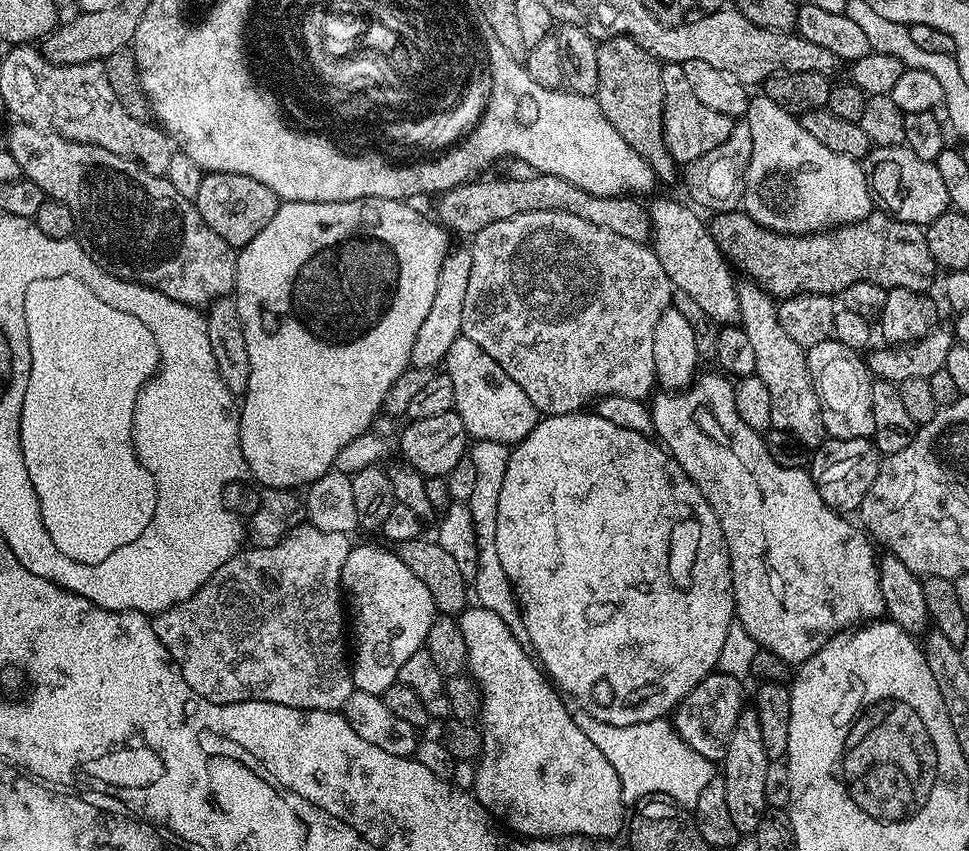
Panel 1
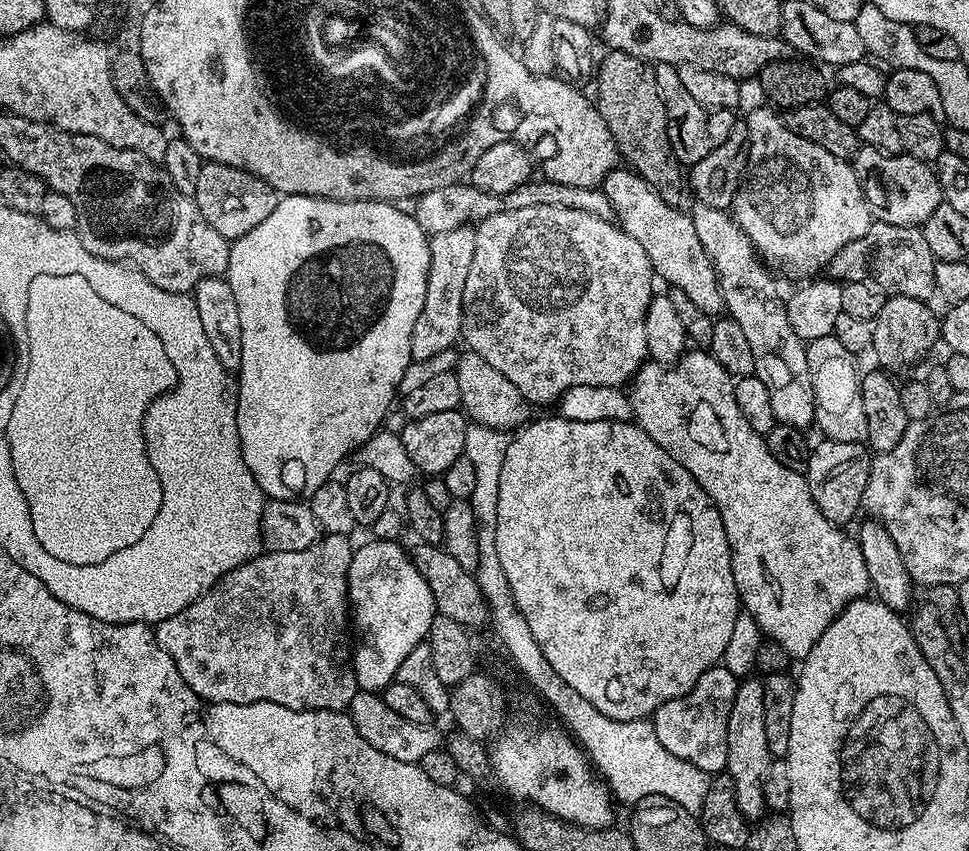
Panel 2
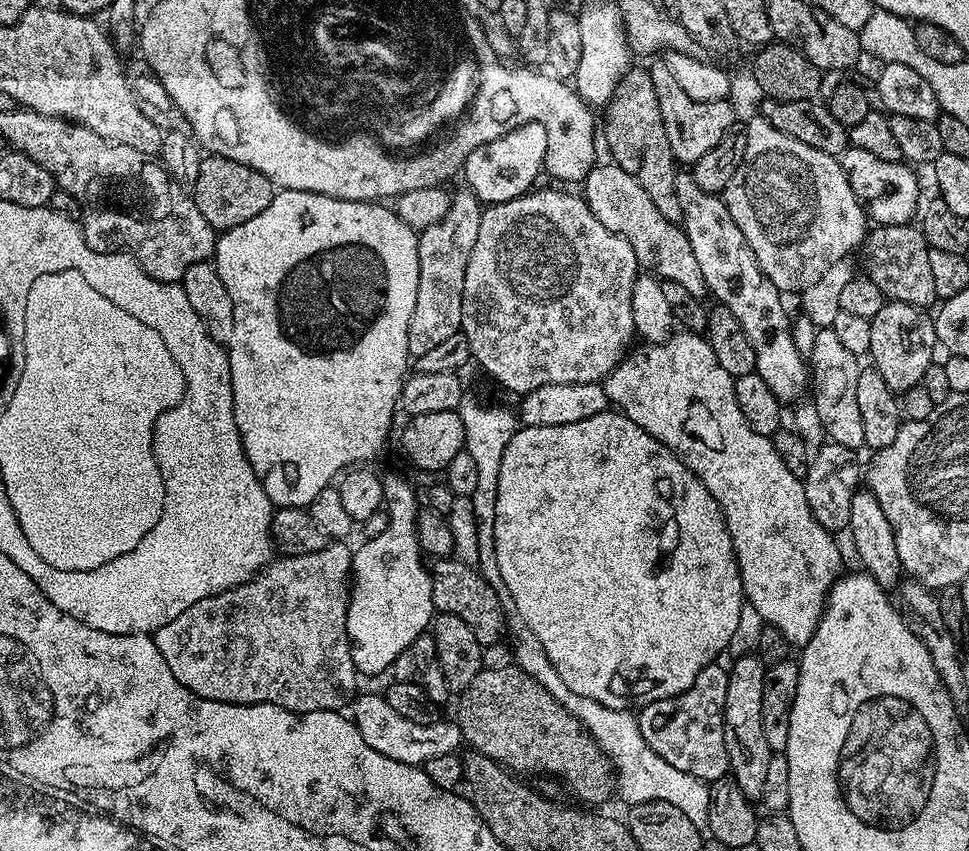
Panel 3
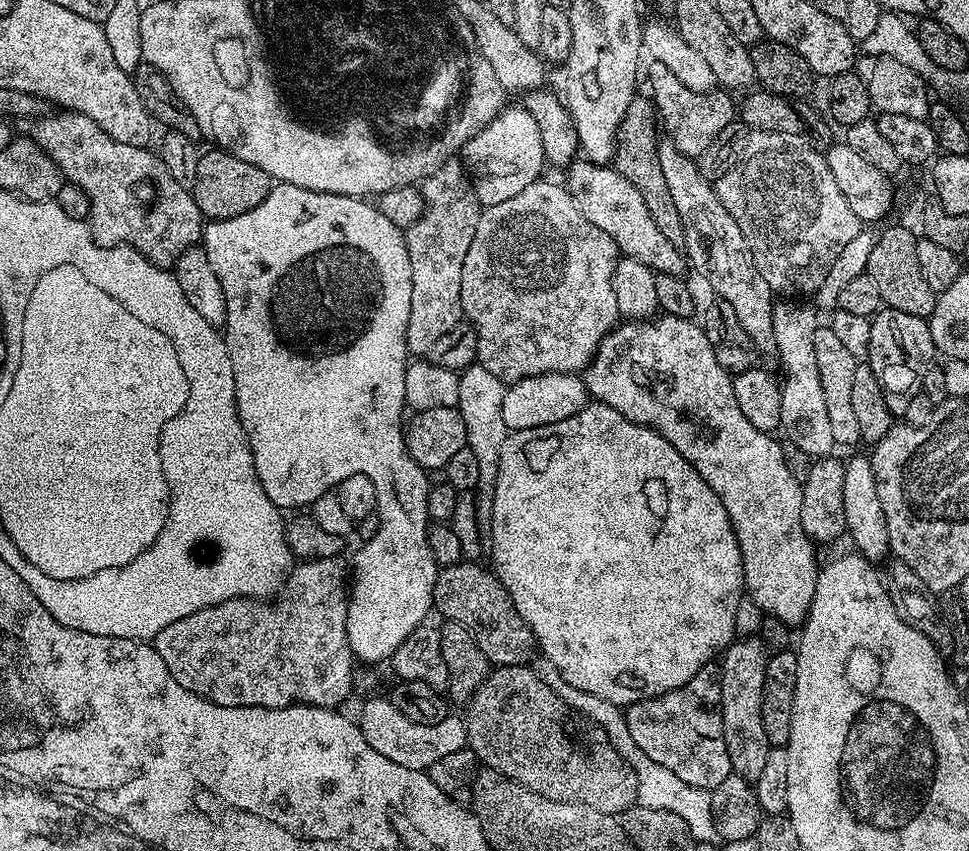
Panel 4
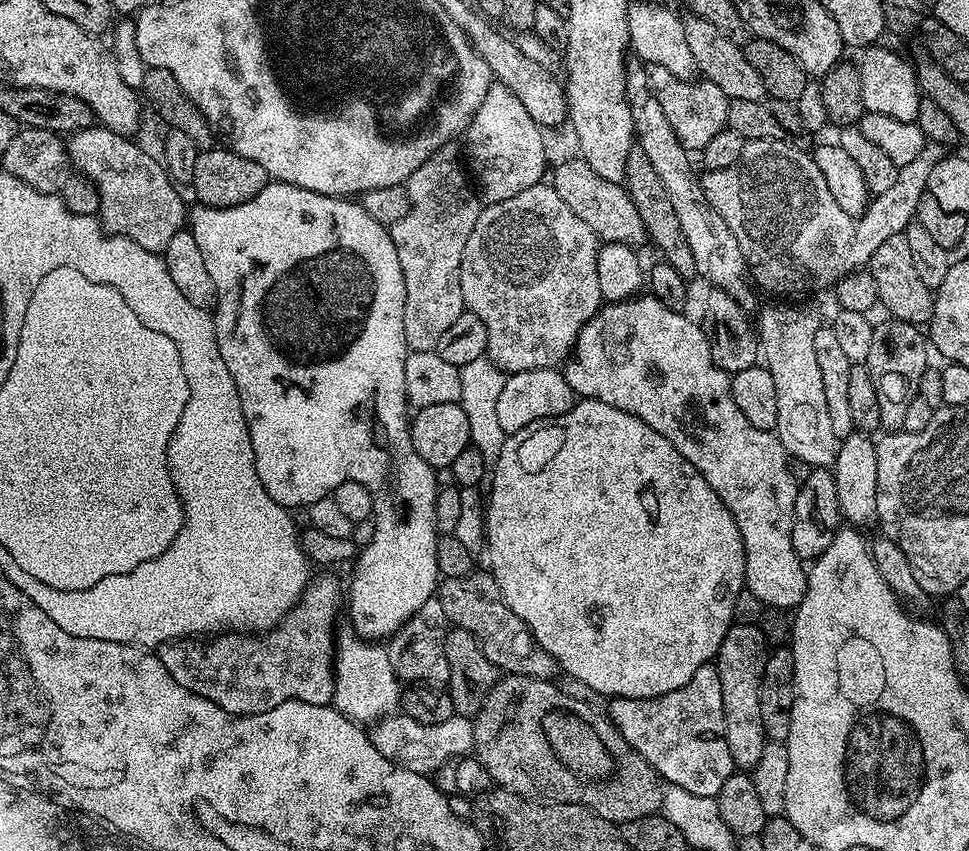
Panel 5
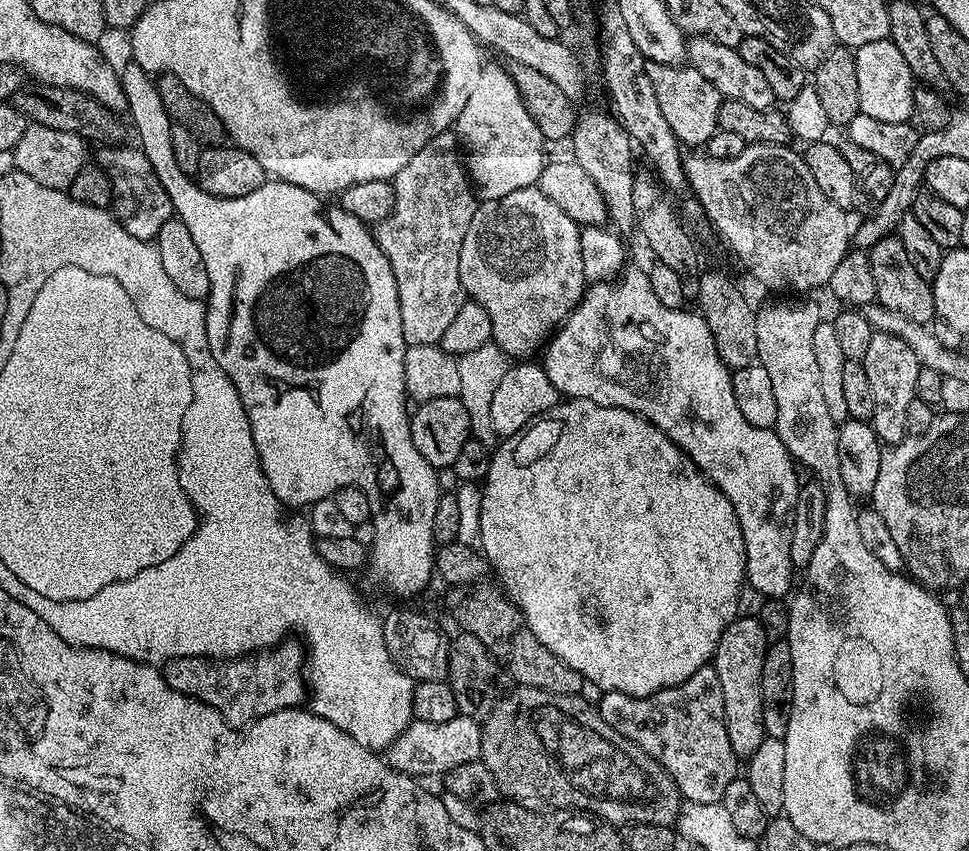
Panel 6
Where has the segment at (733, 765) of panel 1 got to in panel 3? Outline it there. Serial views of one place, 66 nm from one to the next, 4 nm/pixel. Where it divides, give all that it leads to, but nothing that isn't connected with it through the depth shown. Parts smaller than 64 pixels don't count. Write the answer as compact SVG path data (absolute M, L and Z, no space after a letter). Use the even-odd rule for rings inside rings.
M747 654L735 657L728 668L726 686L726 714L724 715L724 733L726 734L726 754L731 779L738 782L742 794L756 802L760 800L766 786L766 773L770 771L770 742L762 730L762 682L765 663L759 655Z

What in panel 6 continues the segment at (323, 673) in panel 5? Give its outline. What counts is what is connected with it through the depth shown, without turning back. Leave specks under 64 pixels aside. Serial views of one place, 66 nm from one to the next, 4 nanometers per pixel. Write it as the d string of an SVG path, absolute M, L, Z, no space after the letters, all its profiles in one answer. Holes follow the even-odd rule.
M285 638L274 648L235 658L174 658L163 665L164 681L174 690L218 710L231 728L243 730L258 718L266 718L266 714L298 708L305 703L306 648L299 639L292 639L296 638Z

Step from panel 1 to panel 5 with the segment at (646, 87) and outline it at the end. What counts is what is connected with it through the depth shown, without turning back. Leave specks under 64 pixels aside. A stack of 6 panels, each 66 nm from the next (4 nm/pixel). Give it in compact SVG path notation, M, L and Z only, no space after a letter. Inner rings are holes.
M639 146L633 147L632 153L626 158L623 185L638 210L638 216L642 218L647 239L652 239L656 243L657 250L664 255L661 257L670 266L674 266L674 270L678 270L678 274L682 274L684 280L695 281L698 273L694 266L694 253L690 250L690 242L686 242L686 234L682 234L682 222L678 222L678 214L674 214L674 205L666 195L666 186L662 186L650 158L646 158L646 154Z

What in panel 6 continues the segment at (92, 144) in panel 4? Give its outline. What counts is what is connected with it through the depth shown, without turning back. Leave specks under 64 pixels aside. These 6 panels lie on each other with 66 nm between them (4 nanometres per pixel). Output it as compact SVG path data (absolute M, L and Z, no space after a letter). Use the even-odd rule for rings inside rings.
M104 146L99 149L98 163L112 183L110 211L121 226L134 234L134 238L155 241L165 222L173 219L174 209L166 190L162 190L162 182L158 182L154 175L154 166L150 166L146 154L136 146L124 147Z

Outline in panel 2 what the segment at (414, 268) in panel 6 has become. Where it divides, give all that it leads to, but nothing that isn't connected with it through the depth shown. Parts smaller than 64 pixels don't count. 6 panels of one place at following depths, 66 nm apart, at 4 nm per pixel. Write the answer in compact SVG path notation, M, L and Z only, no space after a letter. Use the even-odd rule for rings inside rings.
M472 226L446 230L428 241L430 246L430 270L426 278L426 294L422 302L422 314L414 322L414 334L410 334L410 350L413 360L430 358L442 350L453 347L462 333L462 290L470 274L470 261L474 259L474 238L476 229Z

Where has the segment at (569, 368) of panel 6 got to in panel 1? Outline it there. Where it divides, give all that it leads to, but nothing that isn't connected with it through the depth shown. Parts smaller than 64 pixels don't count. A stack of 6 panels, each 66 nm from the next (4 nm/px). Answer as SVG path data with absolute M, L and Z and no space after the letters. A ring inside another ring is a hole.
M716 372L710 373L709 376L697 375L691 386L679 392L657 391L650 400L652 428L655 435L662 441L663 447L672 453L675 460L682 466L682 470L686 470L686 474L692 479L694 486L698 486L698 490L702 490L706 502L710 502L710 506L716 512L716 517L720 520L724 541L728 547L728 557L732 563L732 597L736 603L735 619L744 625L759 647L769 648L771 652L778 654L778 658L782 658L793 666L799 666L805 660L810 659L820 647L832 637L837 636L839 632L885 615L882 586L879 585L878 580L878 570L880 569L878 552L875 552L877 549L874 547L873 541L855 523L852 525L848 521L851 519L847 515L835 512L833 508L826 506L826 502L822 502L811 471L804 468L778 466L778 462L774 462L774 458L770 458L770 450L766 450L763 435L750 430L750 426L746 426L746 422L742 422L742 417L734 407L733 381L727 375Z

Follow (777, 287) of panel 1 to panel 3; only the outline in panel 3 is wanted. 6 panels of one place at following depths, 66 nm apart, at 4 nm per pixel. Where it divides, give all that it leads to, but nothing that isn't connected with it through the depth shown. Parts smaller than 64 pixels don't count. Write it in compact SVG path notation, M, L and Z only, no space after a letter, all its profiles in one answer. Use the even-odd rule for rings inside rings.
M911 223L886 224L873 227L867 233L866 249L872 259L870 275L874 286L878 286L878 290L882 290L888 300L906 302L915 308L928 310L938 300L930 271L930 249L924 240L923 231L919 227L912 227Z

